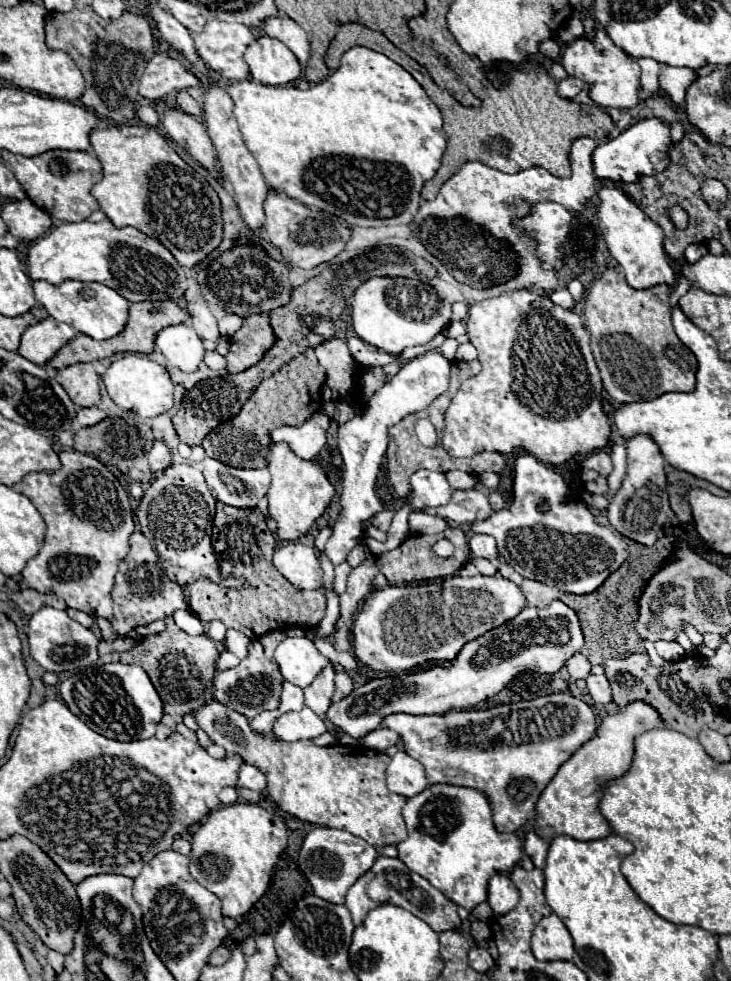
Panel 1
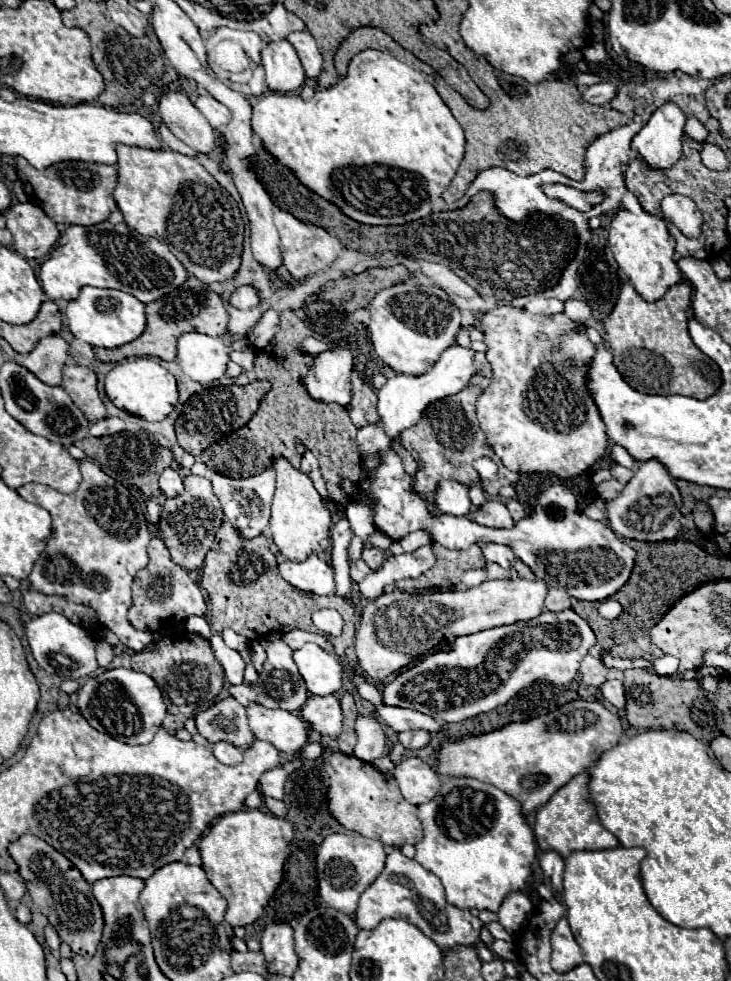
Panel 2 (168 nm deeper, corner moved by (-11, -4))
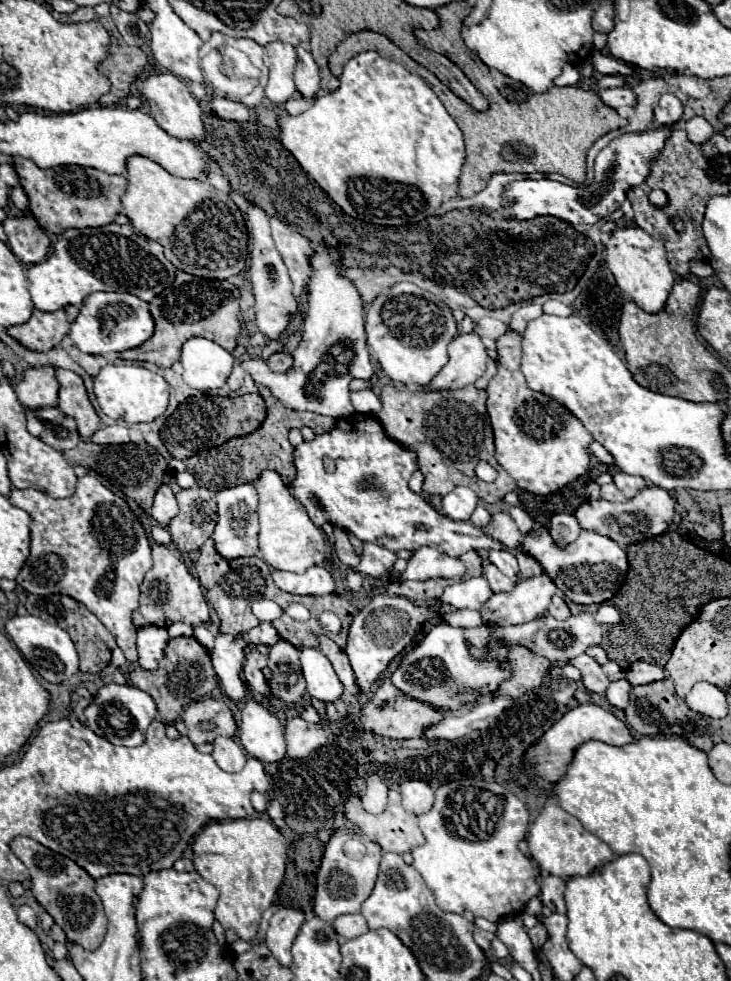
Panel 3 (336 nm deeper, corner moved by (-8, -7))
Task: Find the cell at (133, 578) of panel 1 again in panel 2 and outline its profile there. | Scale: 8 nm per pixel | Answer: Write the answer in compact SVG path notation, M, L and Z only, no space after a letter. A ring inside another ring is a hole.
M153 538L149 548L149 564L137 572L135 580L133 580L133 606L129 608L129 622L143 632L157 632L167 624L177 624L183 622L187 616L197 614L197 616L205 616L205 598L203 592L199 590L199 586L189 578L189 574L177 566L171 556L169 550L165 548L163 540Z

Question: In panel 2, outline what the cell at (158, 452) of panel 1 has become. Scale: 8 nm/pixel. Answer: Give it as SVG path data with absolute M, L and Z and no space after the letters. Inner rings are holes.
M169 466L169 468L165 468L165 470L161 472L159 488L161 488L161 492L163 492L167 498L177 496L177 494L183 492L183 478L179 476L179 472L177 472L173 466Z

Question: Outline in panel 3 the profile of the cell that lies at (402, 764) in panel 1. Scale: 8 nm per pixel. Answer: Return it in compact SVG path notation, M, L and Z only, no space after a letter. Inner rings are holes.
M408 779L400 785L400 793L402 793L404 809L410 811L412 815L422 815L422 813L430 811L432 803L434 803L434 791L424 781Z

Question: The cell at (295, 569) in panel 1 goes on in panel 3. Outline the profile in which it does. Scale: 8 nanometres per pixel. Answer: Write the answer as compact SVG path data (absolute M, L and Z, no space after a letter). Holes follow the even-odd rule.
M314 565L306 573L288 573L288 571L272 571L274 585L286 593L294 595L328 595L334 593L334 579L332 575L320 567Z

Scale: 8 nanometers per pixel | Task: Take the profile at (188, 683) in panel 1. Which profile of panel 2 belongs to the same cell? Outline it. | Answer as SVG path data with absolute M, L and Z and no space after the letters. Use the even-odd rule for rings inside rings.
M175 632L163 636L161 640L153 642L149 648L135 652L131 656L131 668L149 674L157 682L163 700L167 704L167 716L163 720L163 728L171 736L175 736L175 732L183 728L185 720L193 718L195 712L207 710L217 702L217 696L225 680L223 668L215 658L209 640L191 632Z

